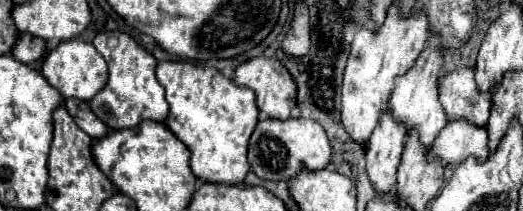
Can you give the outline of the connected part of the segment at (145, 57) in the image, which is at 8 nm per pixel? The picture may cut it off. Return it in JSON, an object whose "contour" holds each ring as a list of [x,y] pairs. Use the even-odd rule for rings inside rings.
{"contour":[[[110,31],[110,33],[98,33],[92,41],[96,51],[104,57],[108,65],[108,81],[96,97],[88,101],[92,113],[100,117],[108,125],[110,131],[118,131],[124,127],[136,127],[146,119],[152,121],[164,121],[168,115],[168,103],[164,97],[164,89],[156,79],[156,59],[142,49],[130,35],[120,33],[120,31]],[[108,37],[116,37],[118,45],[108,47]]]}

